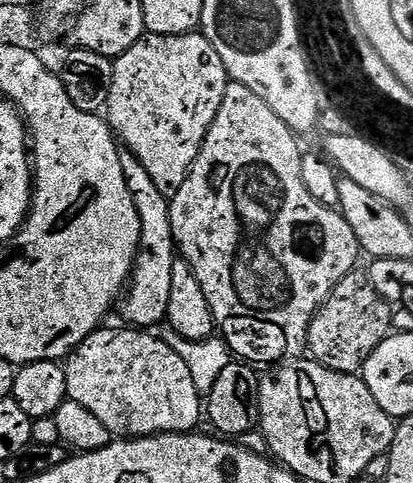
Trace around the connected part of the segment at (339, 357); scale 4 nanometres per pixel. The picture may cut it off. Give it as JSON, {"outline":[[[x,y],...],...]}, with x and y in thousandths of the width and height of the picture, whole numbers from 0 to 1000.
{"outline":[[[857,559],[821,582],[758,654],[748,677],[743,729],[755,743],[814,770],[864,774],[898,733],[947,692],[952,646],[942,627],[908,600],[881,561]]]}

